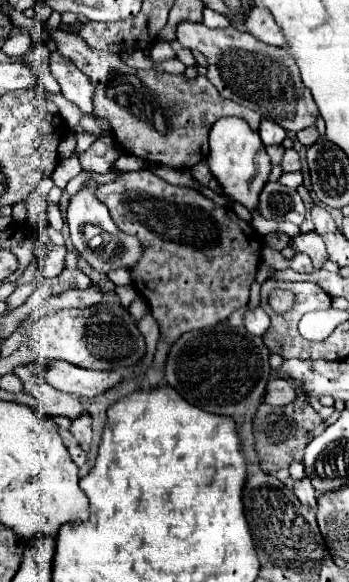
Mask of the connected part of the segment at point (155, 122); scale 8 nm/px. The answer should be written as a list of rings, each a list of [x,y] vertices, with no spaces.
[[[46,28],[46,32],[48,32],[50,40],[56,44],[56,52],[60,56],[68,58],[84,74],[90,74],[90,80],[96,86],[94,114],[110,122],[112,136],[126,154],[132,154],[132,156],[138,156],[150,164],[160,164],[160,166],[168,166],[168,168],[192,168],[194,164],[206,160],[206,156],[208,156],[208,132],[218,118],[238,116],[238,118],[246,120],[254,130],[258,130],[258,126],[260,126],[262,118],[258,112],[222,98],[218,94],[218,90],[214,88],[214,84],[210,84],[210,80],[204,80],[200,76],[194,80],[184,80],[182,76],[154,74],[152,70],[136,70],[136,68],[126,66],[118,54],[90,50],[78,34],[68,34],[64,30],[52,30],[52,28]]]

